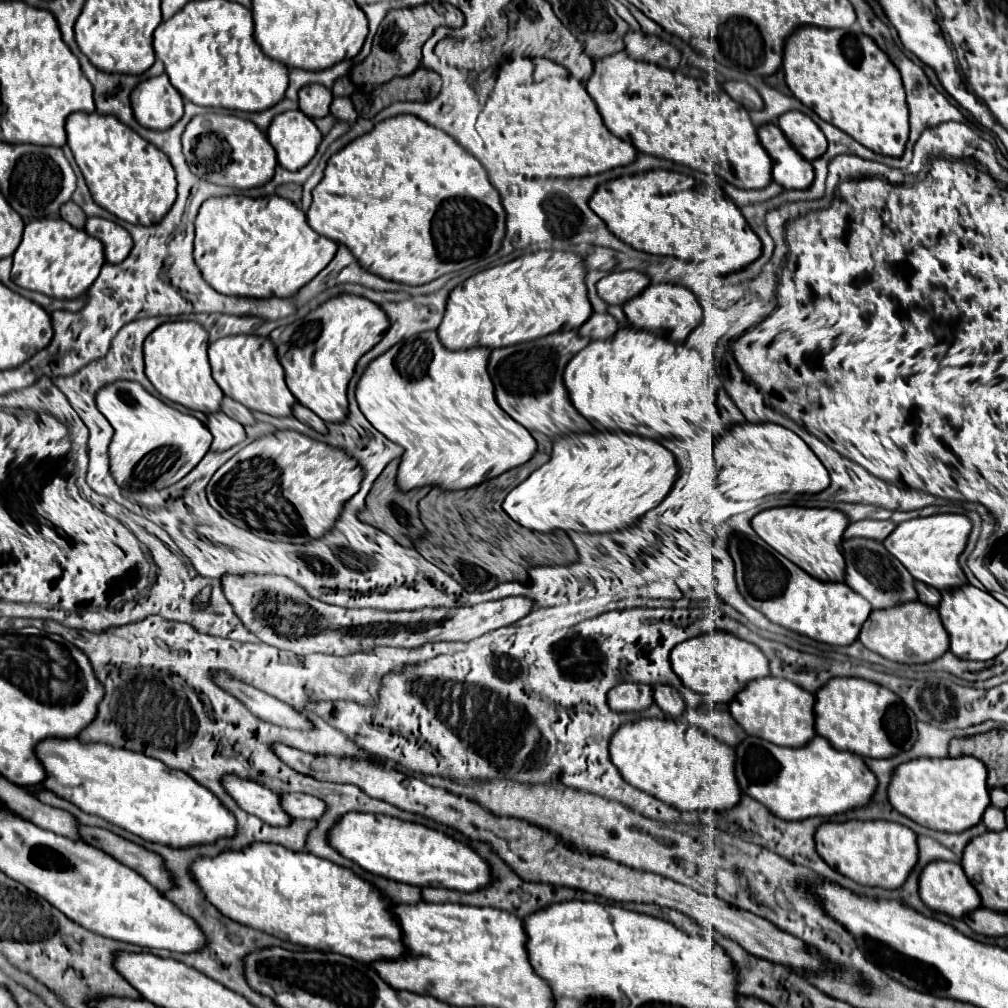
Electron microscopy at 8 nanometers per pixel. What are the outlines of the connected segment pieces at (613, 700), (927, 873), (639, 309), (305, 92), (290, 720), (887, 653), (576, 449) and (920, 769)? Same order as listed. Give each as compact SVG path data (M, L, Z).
M624 682L618 688L610 690L608 704L616 712L642 712L654 704L654 690L648 684Z
M930 862L920 874L920 898L930 910L952 918L964 918L982 904L956 862Z
M650 284L638 298L622 304L622 310L626 312L630 328L654 332L656 336L674 340L678 344L684 344L690 332L702 322L702 308L696 296L688 288L676 284Z
M310 84L300 90L300 110L310 118L324 118L330 112L332 92L320 84Z
M218 676L218 684L222 684L222 688L226 688L228 692L234 692L234 696L238 696L238 700L242 700L246 704L246 708L256 714L258 718L272 722L276 726L284 726L284 728L294 728L294 730L312 730L312 722L298 710L290 708L286 702L256 690L248 684L236 682L236 680L226 680L226 676Z
M914 600L914 602L894 606L894 608L886 608L886 610L872 610L872 614L862 626L860 642L868 650L892 662L926 664L926 662L936 660L948 650L948 632L942 626L936 608Z
M622 432L590 434L590 446L584 446L578 436L562 436L554 440L550 462L530 474L504 500L504 510L520 526L534 532L588 532L604 534L634 526L648 510L656 508L672 490L678 478L678 464L664 446L654 440L638 440L638 436L622 436Z
M972 756L918 758L918 760L910 760L906 764L900 764L894 770L892 782L888 786L888 798L900 814L908 816L910 820L914 820L922 826L928 826L932 830L942 830L942 832L964 832L964 830L976 826L982 820L984 810L990 806L986 778L988 778L986 766L978 758L972 758Z

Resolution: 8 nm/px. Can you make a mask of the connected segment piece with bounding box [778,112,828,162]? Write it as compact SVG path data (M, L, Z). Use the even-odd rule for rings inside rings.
M786 112L778 118L778 126L782 128L790 144L794 144L794 148L798 148L802 156L806 156L806 160L812 162L826 152L826 146L828 146L826 136L806 114Z

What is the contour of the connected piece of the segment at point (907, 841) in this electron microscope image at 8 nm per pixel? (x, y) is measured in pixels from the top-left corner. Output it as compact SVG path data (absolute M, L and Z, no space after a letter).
M848 820L822 824L816 832L816 850L822 860L830 864L830 868L848 876L850 880L862 886L878 886L888 890L900 888L918 862L916 834L906 826L886 820Z

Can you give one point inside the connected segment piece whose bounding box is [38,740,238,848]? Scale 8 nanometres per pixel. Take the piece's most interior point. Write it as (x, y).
(140, 794)

